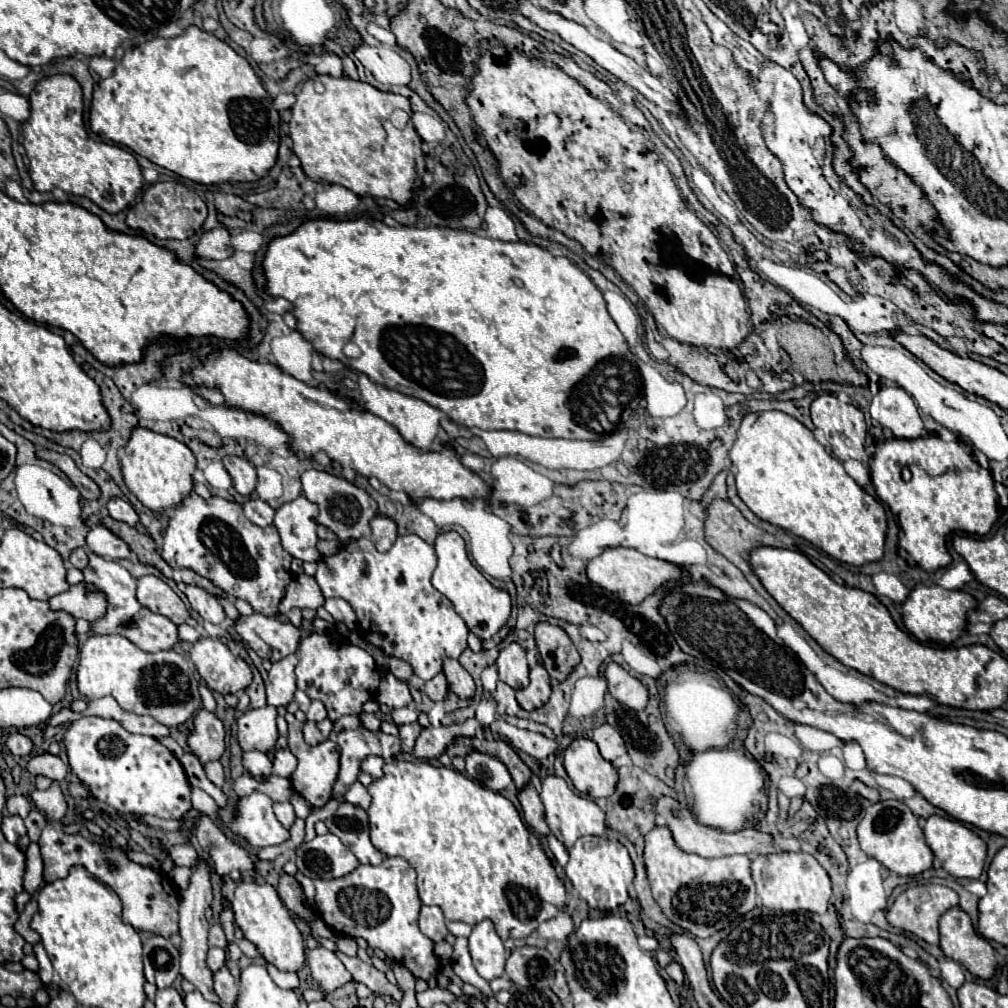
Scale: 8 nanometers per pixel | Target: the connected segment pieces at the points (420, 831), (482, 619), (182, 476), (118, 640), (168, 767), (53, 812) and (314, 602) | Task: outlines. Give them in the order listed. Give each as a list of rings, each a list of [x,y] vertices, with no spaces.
[[[427,761],[387,763],[383,771],[385,775],[367,787],[371,795],[367,809],[371,843],[385,857],[403,857],[409,861],[417,873],[417,891],[423,905],[441,907],[447,921],[475,925],[483,919],[491,919],[503,941],[509,937],[527,937],[539,923],[563,913],[567,899],[565,887],[553,863],[543,853],[539,839],[525,827],[509,799],[481,787],[451,767],[433,767]]]
[[[457,531],[441,533],[435,541],[435,551],[439,557],[439,563],[433,573],[433,587],[449,597],[455,611],[463,617],[471,633],[475,633],[481,641],[491,639],[507,623],[511,615],[511,599],[507,591],[493,587],[483,577],[483,573],[469,561],[469,555],[465,551],[465,541]]]
[[[137,427],[129,443],[121,453],[123,479],[131,493],[153,513],[163,513],[169,507],[179,507],[185,497],[193,491],[193,471],[195,471],[195,455],[191,449],[167,435],[159,435],[155,431]]]
[[[91,635],[79,651],[77,687],[87,699],[101,699],[111,695],[121,709],[135,715],[149,715],[165,727],[179,727],[193,719],[203,707],[199,695],[199,681],[189,669],[183,655],[173,649],[145,653],[121,635]]]
[[[81,717],[73,721],[63,743],[67,743],[71,771],[99,801],[105,801],[119,813],[179,819],[191,807],[191,785],[181,763],[157,739],[133,735],[115,719]]]
[[[53,781],[53,785],[47,791],[39,791],[35,789],[31,793],[33,805],[45,815],[47,825],[41,833],[41,855],[43,855],[43,879],[45,883],[51,883],[57,879],[67,877],[71,865],[81,865],[85,867],[91,875],[95,875],[101,883],[105,883],[107,887],[111,887],[121,903],[123,903],[123,919],[125,923],[133,925],[137,931],[147,931],[153,935],[161,935],[165,939],[169,939],[171,935],[179,933],[179,915],[177,915],[177,891],[173,891],[171,883],[167,881],[167,877],[163,877],[161,873],[153,871],[151,867],[143,867],[133,863],[125,849],[121,847],[109,847],[109,845],[99,845],[91,839],[81,837],[79,833],[75,835],[67,835],[63,833],[63,823],[61,819],[67,815],[67,801],[59,789],[59,783]]]
[[[299,575],[297,579],[293,579],[287,587],[287,593],[279,605],[279,613],[277,615],[285,615],[289,609],[293,607],[309,607],[309,609],[319,609],[325,603],[325,597],[321,593],[321,589],[317,587],[317,581],[309,575]]]

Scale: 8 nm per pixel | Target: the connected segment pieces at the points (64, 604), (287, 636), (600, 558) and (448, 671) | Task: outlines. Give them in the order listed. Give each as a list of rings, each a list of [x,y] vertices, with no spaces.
[[[85,583],[71,585],[65,593],[49,599],[51,611],[67,611],[75,619],[99,619],[105,615],[105,597],[101,593],[85,591]]]
[[[261,613],[241,615],[233,627],[261,659],[269,659],[271,663],[295,653],[301,635],[301,631],[291,623],[283,623]]]
[[[609,547],[601,555],[597,555],[595,559],[587,561],[587,577],[589,577],[591,583],[595,583],[595,585],[603,587],[605,591],[613,593],[617,599],[621,599],[629,605],[637,605],[647,595],[651,595],[653,589],[657,589],[661,583],[671,581],[671,579],[679,579],[681,569],[673,563],[647,557],[647,555],[643,555],[635,549],[627,549],[627,547],[613,547],[611,549]]]
[[[443,659],[443,673],[447,677],[449,691],[453,691],[459,699],[473,699],[475,695],[473,677],[461,667],[457,659]]]

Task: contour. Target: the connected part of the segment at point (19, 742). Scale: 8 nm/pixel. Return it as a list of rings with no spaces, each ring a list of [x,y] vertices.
[[[11,733],[11,735],[7,737],[7,747],[11,749],[13,755],[25,757],[25,755],[31,755],[31,751],[33,751],[33,741],[31,741],[29,737],[21,735],[21,733]]]

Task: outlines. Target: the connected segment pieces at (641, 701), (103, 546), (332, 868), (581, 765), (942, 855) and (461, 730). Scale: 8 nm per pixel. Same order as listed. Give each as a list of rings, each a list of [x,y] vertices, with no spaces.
[[[609,663],[607,671],[605,671],[607,683],[609,683],[609,693],[613,699],[617,699],[621,705],[641,711],[647,707],[649,701],[649,693],[645,689],[645,685],[631,677],[621,665],[617,663]]]
[[[97,525],[87,533],[87,547],[91,553],[105,559],[127,559],[131,555],[131,549],[127,547],[127,543],[121,541],[103,525]]]
[[[327,833],[297,847],[297,867],[311,879],[335,879],[351,873],[359,861],[339,837]]]
[[[585,737],[575,739],[563,751],[563,765],[575,789],[593,799],[609,797],[617,785],[617,771],[605,761],[597,743]]]
[[[931,815],[925,823],[925,841],[931,847],[931,851],[935,853],[935,857],[941,861],[943,869],[959,879],[977,879],[983,871],[985,865],[985,857],[987,857],[987,845],[981,837],[977,837],[967,825],[949,819],[949,817],[939,817],[939,815]]]
[[[475,717],[465,721],[463,725],[427,727],[421,731],[415,749],[411,753],[419,759],[435,759],[443,755],[457,737],[475,737],[477,727],[478,721]]]

